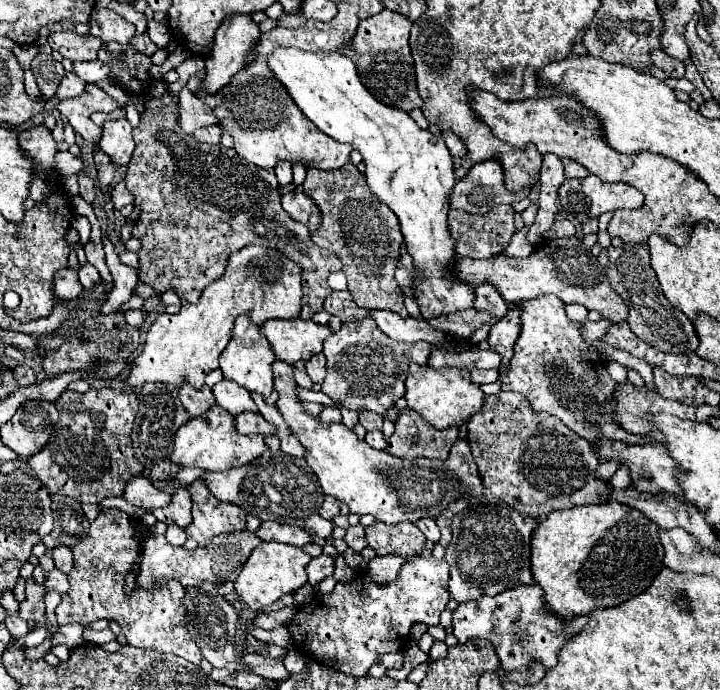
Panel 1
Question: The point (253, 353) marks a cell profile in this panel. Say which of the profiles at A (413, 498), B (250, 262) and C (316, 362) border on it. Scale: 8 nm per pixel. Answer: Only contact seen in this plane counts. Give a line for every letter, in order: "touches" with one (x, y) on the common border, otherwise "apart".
A: touches (272, 374)
B: touches (231, 331)
C: apart

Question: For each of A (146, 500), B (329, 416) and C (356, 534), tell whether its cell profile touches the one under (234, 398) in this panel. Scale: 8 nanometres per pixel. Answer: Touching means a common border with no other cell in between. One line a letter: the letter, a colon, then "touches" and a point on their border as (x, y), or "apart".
A: apart
B: apart
C: apart

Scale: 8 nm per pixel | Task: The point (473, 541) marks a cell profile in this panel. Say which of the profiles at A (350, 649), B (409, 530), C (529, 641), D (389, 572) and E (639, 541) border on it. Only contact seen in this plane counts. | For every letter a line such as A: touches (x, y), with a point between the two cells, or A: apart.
A: touches (448, 577)
B: apart
C: touches (497, 593)
D: apart
E: touches (529, 554)

